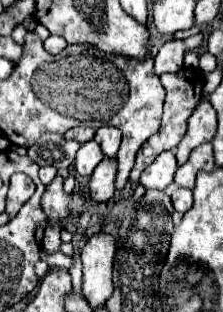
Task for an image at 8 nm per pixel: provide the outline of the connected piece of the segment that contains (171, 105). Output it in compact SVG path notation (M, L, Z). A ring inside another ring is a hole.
M183 67L179 69L177 73L163 73L161 75L161 83L167 91L167 97L165 97L165 107L163 107L163 119L161 119L161 129L145 141L145 145L137 151L137 159L135 159L135 167L131 171L131 177L129 181L137 183L139 181L139 175L143 173L143 169L147 165L153 163L153 159L161 153L161 151L167 151L167 149L175 149L179 145L179 141L183 139L185 131L187 131L187 119L189 115L193 113L199 97L201 97L201 89L203 89L203 75L199 69L189 69L189 67Z

